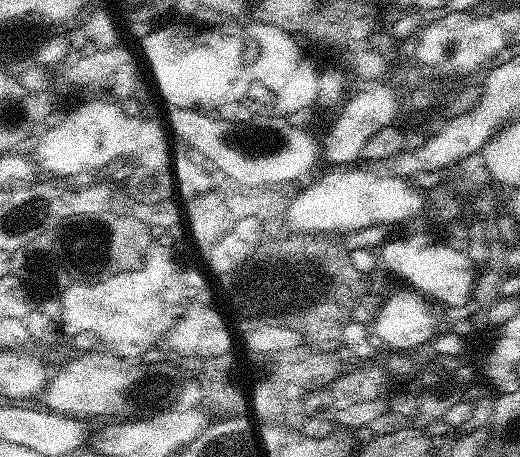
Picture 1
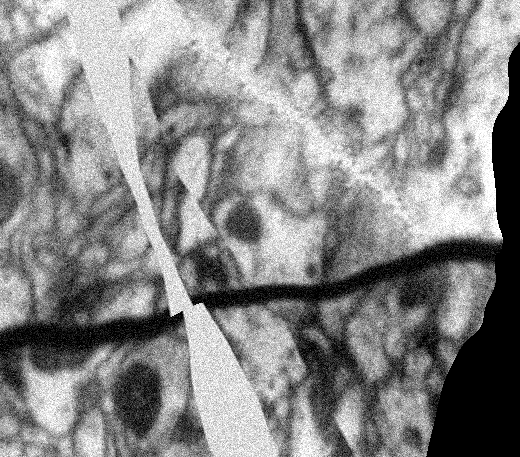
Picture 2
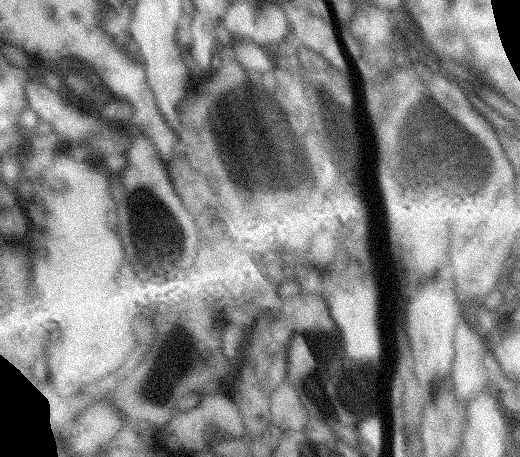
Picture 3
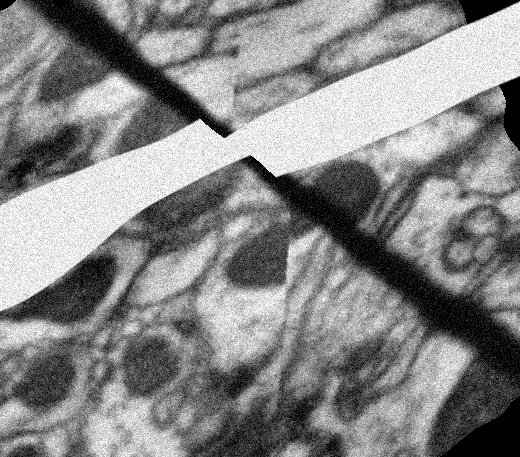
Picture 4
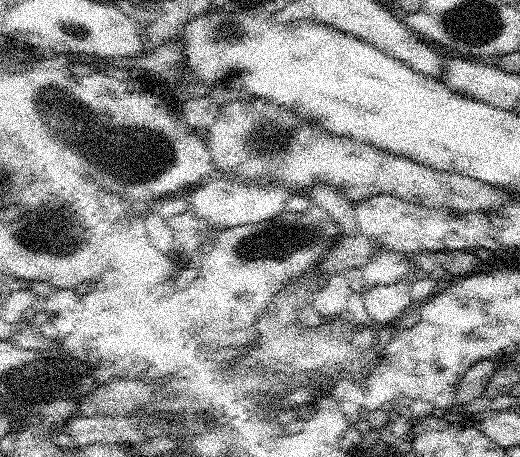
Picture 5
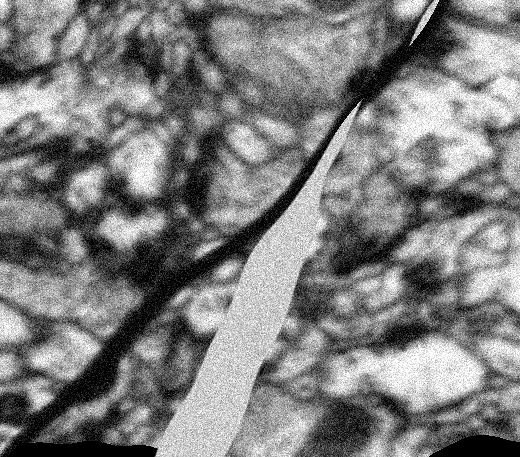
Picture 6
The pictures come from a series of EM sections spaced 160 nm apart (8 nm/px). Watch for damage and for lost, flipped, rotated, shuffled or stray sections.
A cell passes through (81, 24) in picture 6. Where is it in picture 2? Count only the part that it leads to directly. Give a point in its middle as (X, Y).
(433, 13)

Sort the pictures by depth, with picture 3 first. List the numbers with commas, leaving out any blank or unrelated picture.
3, 1, 6, 2, 5, 4

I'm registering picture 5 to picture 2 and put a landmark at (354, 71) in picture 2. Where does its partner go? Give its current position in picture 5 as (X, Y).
(418, 346)

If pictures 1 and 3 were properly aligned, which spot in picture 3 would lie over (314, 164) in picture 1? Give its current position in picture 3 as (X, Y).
(155, 169)

